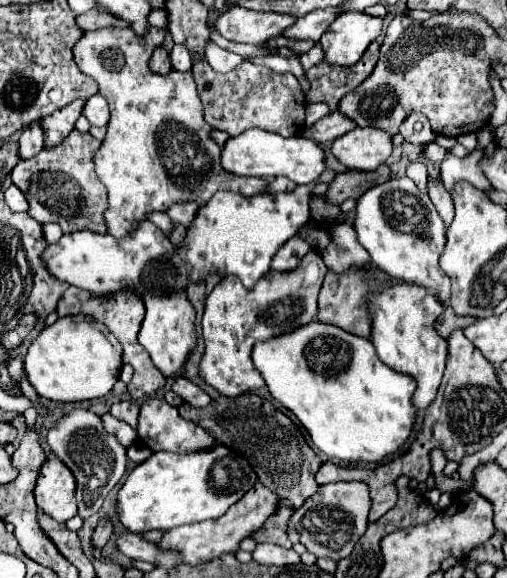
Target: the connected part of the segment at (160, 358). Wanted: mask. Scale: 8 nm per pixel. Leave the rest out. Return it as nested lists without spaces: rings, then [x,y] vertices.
[[[174,292],[166,296],[144,296],[146,304],[146,318],[142,322],[138,342],[148,350],[152,362],[164,376],[174,376],[186,362],[190,350],[196,346],[196,330],[194,320],[196,312],[190,304],[186,292]]]

